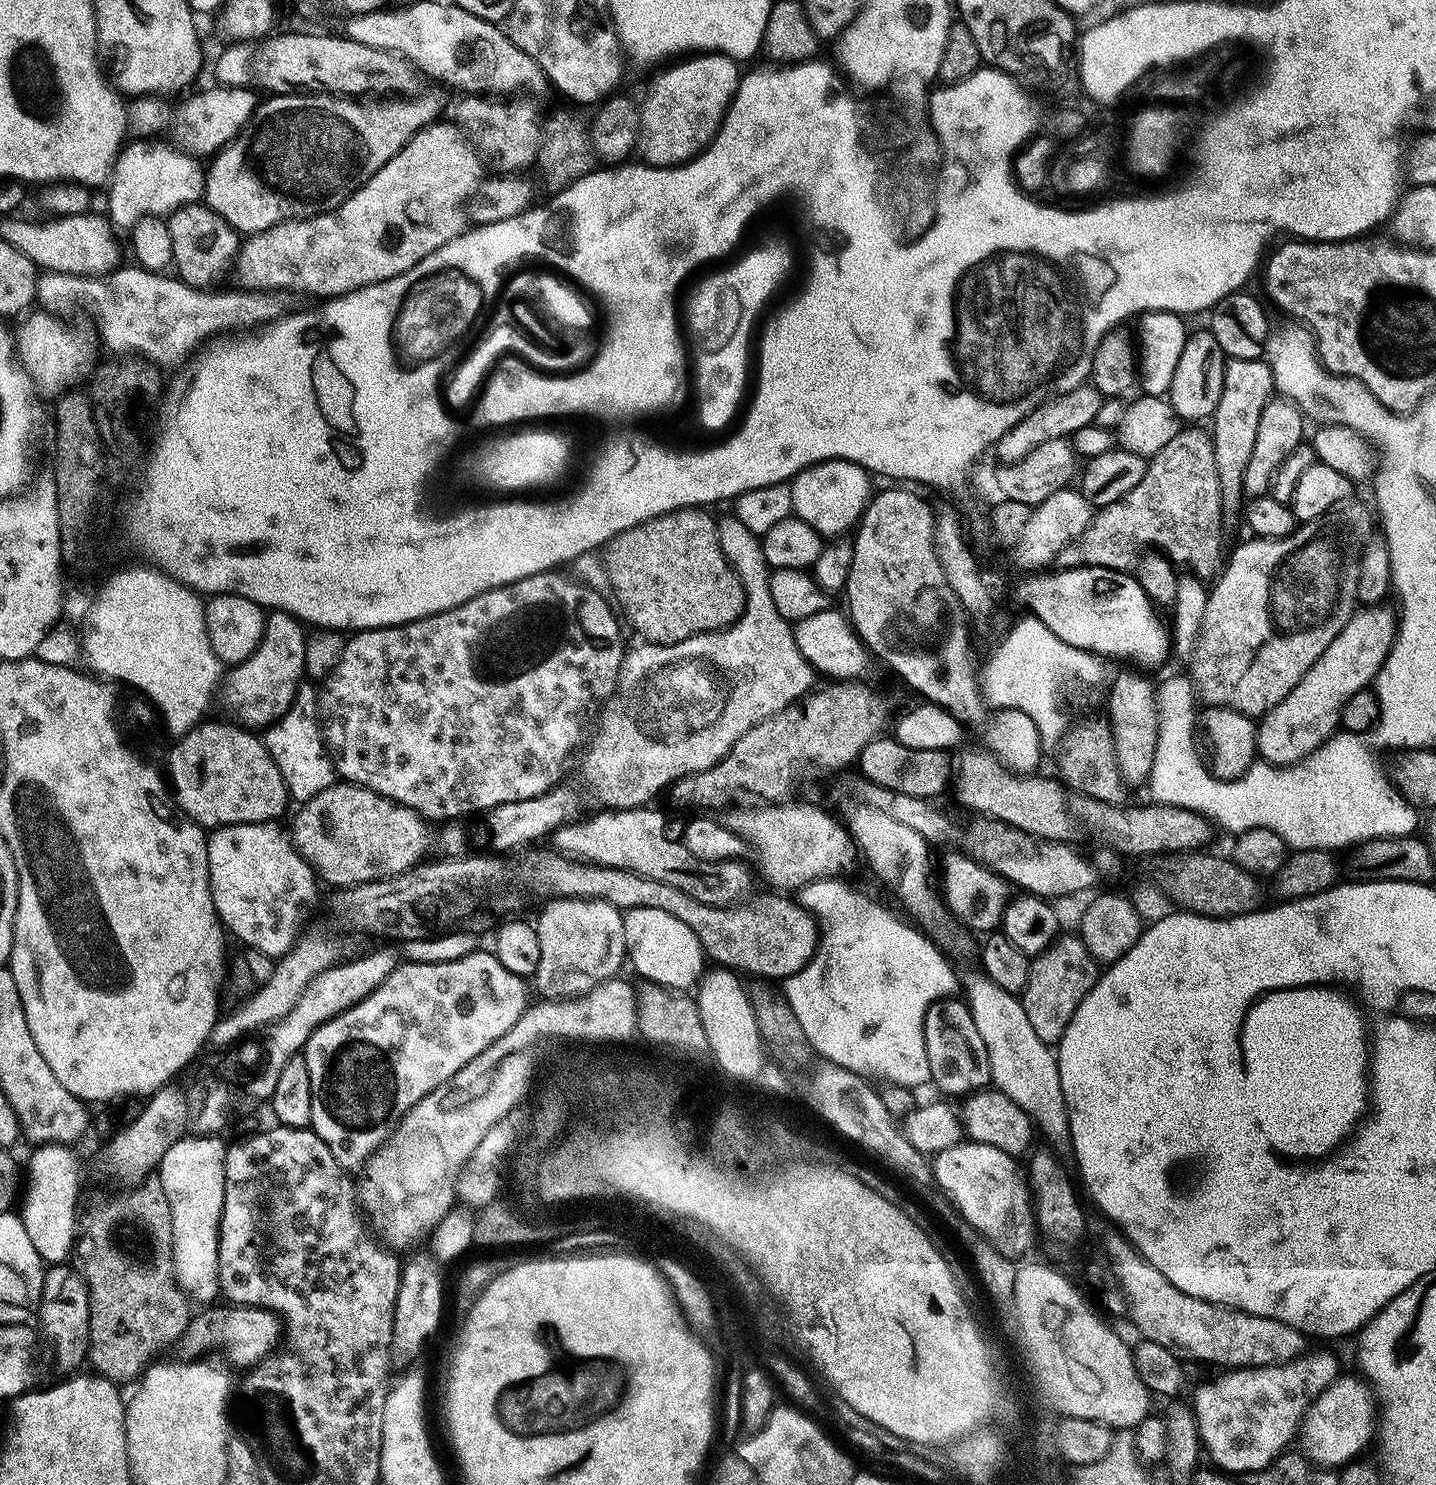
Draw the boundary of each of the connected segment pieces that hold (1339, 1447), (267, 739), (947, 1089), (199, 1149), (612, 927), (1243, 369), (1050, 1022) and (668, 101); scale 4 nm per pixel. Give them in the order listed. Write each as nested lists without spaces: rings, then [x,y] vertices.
[[[1359,1375],[1338,1376],[1326,1390],[1312,1400],[1301,1424],[1303,1455],[1317,1467],[1342,1468],[1355,1461],[1376,1434],[1378,1406],[1368,1382]]]
[[[301,683],[290,710],[282,719],[265,729],[262,739],[264,747],[274,758],[279,772],[288,784],[289,795],[295,801],[306,802],[310,797],[317,796],[322,790],[337,783],[336,768],[324,747],[320,728],[319,693],[313,683]]]
[[[945,998],[931,1004],[924,1015],[924,1045],[930,1062],[931,1083],[936,1083],[946,1095],[964,1098],[981,1091],[991,1081],[992,1071],[982,1034],[978,1034],[972,1011],[963,999]]]
[[[195,1134],[185,1135],[183,1138],[173,1142],[170,1150],[166,1150],[166,1154],[162,1158],[158,1169],[158,1175],[162,1182],[162,1190],[166,1190],[166,1202],[170,1206],[170,1226],[172,1227],[172,1269],[174,1270],[174,1278],[176,1285],[184,1291],[185,1296],[193,1305],[204,1304],[200,1306],[208,1306],[213,1303],[212,1299],[220,1296],[220,1279],[218,1278],[218,1246],[220,1245],[220,1215],[224,1209],[224,1150],[225,1141],[220,1141],[219,1135],[214,1136],[198,1136]]]
[[[552,898],[534,920],[538,934],[538,970],[536,988],[544,998],[582,996],[597,989],[625,966],[623,938],[624,917],[621,909],[605,900],[593,898]]]
[[[1229,359],[1225,363],[1222,396],[1218,398],[1218,406],[1210,417],[1214,462],[1225,513],[1232,514],[1240,504],[1240,496],[1242,497],[1244,492],[1246,462],[1250,460],[1250,450],[1254,448],[1254,434],[1258,432],[1258,418],[1262,416],[1262,410],[1273,392],[1272,372],[1263,359]]]
[[[1076,934],[1057,936],[1056,941],[1048,949],[1031,957],[1022,999],[1026,1018],[1030,1018],[1034,1034],[1038,1034],[1038,1038],[1042,1038],[1044,1044],[1059,1045],[1070,1018],[1074,1018],[1078,1006],[1097,982],[1096,968],[1098,969],[1098,962],[1086,950],[1086,946]]]
[[[692,54],[668,67],[653,78],[640,109],[639,151],[644,152],[643,163],[653,169],[687,164],[717,139],[733,106],[742,75],[737,61],[719,54]]]

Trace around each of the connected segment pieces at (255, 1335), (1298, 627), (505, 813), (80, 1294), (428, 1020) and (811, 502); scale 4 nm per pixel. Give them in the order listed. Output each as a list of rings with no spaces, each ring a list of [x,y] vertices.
[[[209,1307],[201,1311],[204,1312],[201,1316],[193,1315],[189,1319],[188,1328],[178,1338],[178,1347],[184,1355],[181,1357],[204,1358],[207,1352],[221,1348],[228,1355],[229,1365],[237,1364],[243,1370],[248,1370],[275,1353],[282,1340],[282,1325],[276,1313],[267,1312],[264,1308],[216,1307]]]
[[[1344,502],[1333,507],[1331,511],[1334,513],[1334,518],[1326,518],[1326,522],[1320,521],[1320,526],[1316,526],[1316,528],[1314,528],[1314,521],[1301,523],[1295,532],[1282,537],[1281,540],[1252,538],[1256,540],[1246,541],[1233,554],[1231,551],[1231,554],[1227,557],[1226,565],[1219,575],[1215,577],[1214,583],[1208,592],[1206,612],[1203,615],[1201,630],[1197,636],[1197,642],[1190,661],[1190,669],[1192,668],[1192,672],[1190,671],[1191,682],[1196,688],[1197,697],[1207,707],[1234,710],[1235,712],[1241,712],[1244,716],[1253,718],[1264,717],[1271,708],[1284,701],[1286,694],[1290,694],[1290,690],[1294,690],[1294,686],[1298,686],[1298,682],[1306,674],[1306,670],[1310,670],[1310,666],[1314,666],[1314,662],[1318,662],[1318,658],[1322,658],[1322,650],[1326,650],[1326,646],[1330,646],[1330,642],[1334,642],[1334,638],[1338,638],[1342,626],[1346,626],[1346,622],[1352,617],[1353,612],[1357,611],[1356,595],[1358,594],[1360,560],[1363,558],[1367,546],[1373,543],[1374,540],[1374,536],[1372,536],[1373,509],[1369,505],[1368,509],[1364,504],[1352,503]]]
[[[566,780],[543,792],[538,798],[530,798],[523,802],[500,803],[488,810],[486,819],[496,824],[496,828],[490,832],[489,849],[496,854],[507,853],[516,846],[522,846],[528,842],[534,842],[546,835],[555,833],[557,828],[565,824],[573,823],[583,812],[584,794],[574,784]]]
[[[58,1263],[45,1267],[42,1294],[38,1309],[38,1332],[52,1351],[52,1360],[62,1374],[72,1374],[85,1367],[90,1338],[90,1298],[84,1277],[71,1263]]]
[[[477,950],[458,958],[454,962],[438,962],[437,964],[413,964],[411,962],[400,962],[392,973],[377,989],[352,1008],[345,1012],[338,1013],[332,1020],[326,1021],[318,1026],[309,1036],[305,1043],[302,1055],[306,1062],[306,1074],[310,1078],[310,1114],[308,1115],[310,1127],[313,1132],[330,1146],[330,1154],[338,1158],[338,1162],[346,1170],[363,1169],[376,1149],[384,1143],[392,1134],[393,1128],[399,1124],[400,1119],[407,1114],[421,1098],[430,1094],[440,1084],[450,1079],[452,1075],[466,1066],[475,1055],[486,1050],[495,1039],[502,1037],[517,1022],[524,1012],[526,1000],[524,1000],[525,981],[519,976],[511,976],[502,965],[496,961],[495,955],[491,951],[483,952]]]
[[[824,460],[803,468],[790,481],[795,519],[809,524],[822,538],[840,538],[848,531],[851,533],[874,496],[872,480],[865,468],[849,460]]]

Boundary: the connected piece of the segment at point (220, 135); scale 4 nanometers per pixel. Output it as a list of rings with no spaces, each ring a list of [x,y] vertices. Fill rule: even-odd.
[[[215,86],[194,95],[182,108],[182,114],[177,117],[172,133],[180,139],[181,149],[190,151],[193,155],[205,158],[221,151],[228,142],[232,141],[251,120],[258,100],[248,88],[229,88]]]

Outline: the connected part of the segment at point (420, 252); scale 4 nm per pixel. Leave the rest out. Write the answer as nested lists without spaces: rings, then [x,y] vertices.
[[[459,123],[429,124],[334,211],[305,220],[287,220],[270,230],[251,233],[239,245],[235,256],[234,270],[236,268],[236,280],[240,283],[237,285],[249,292],[297,292],[300,296],[331,298],[374,282],[386,282],[465,232],[470,224],[466,205],[486,179],[484,164],[486,160],[479,147]]]

